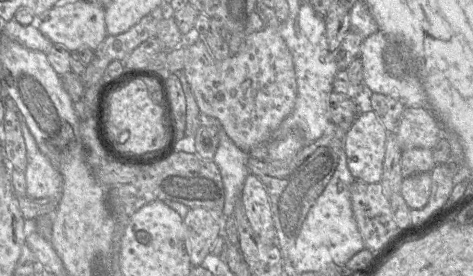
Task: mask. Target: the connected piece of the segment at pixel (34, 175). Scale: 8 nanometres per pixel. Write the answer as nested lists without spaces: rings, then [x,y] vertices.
[[[18,113],[18,117],[26,147],[27,166],[24,174],[27,196],[35,199],[47,197],[60,199],[62,175],[40,151],[22,115]]]

